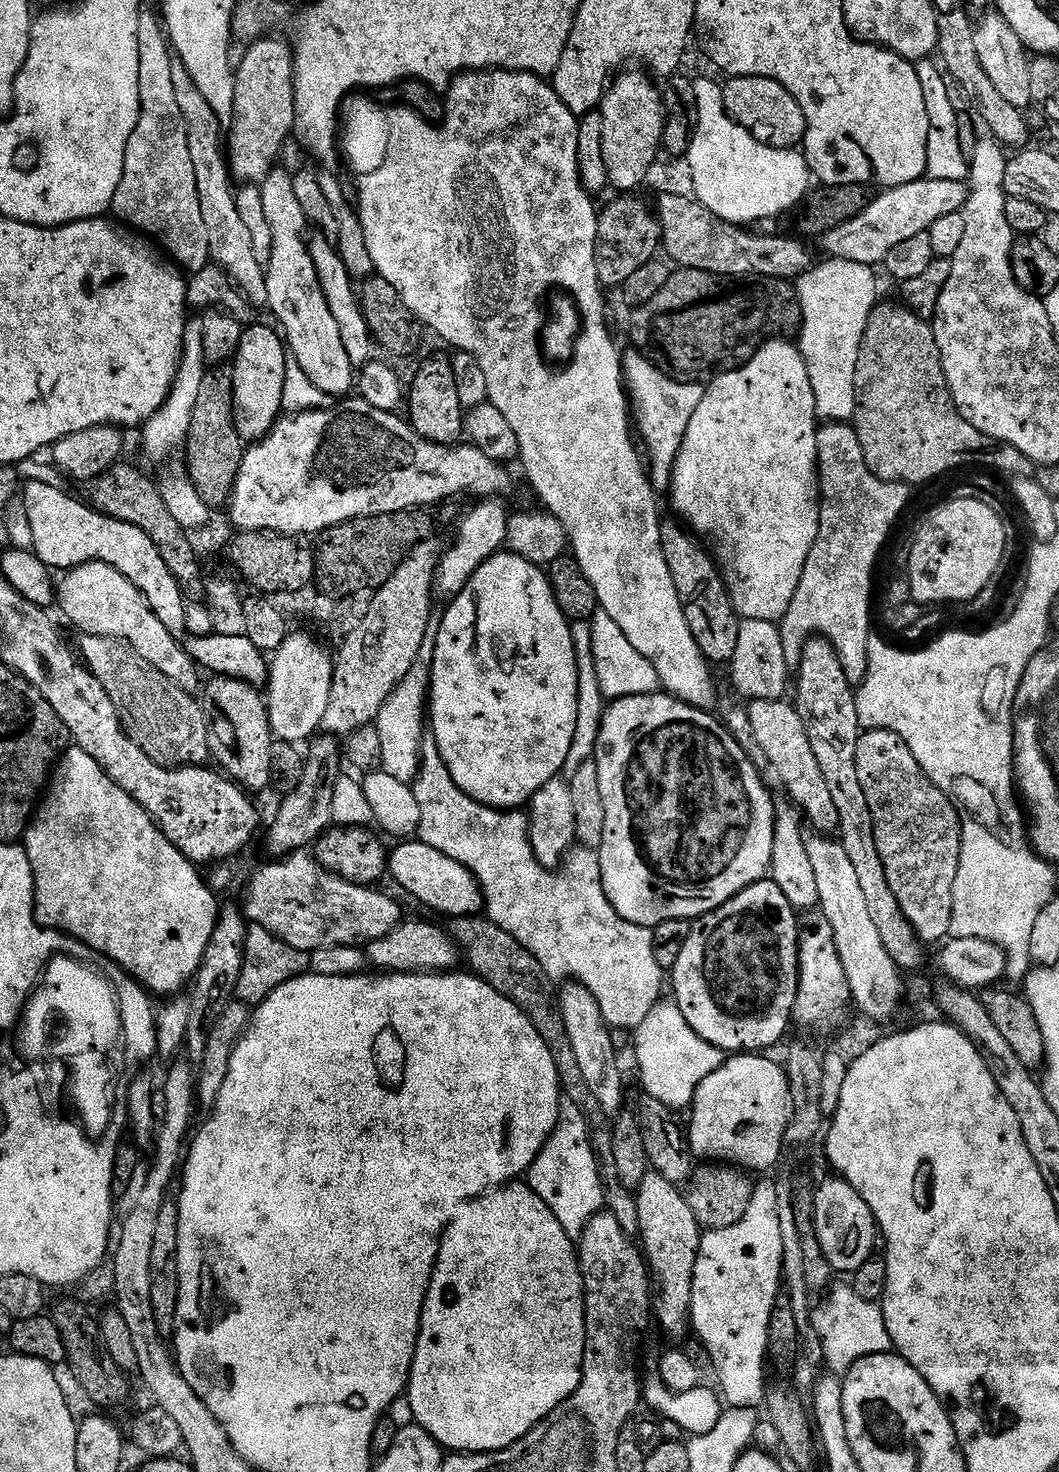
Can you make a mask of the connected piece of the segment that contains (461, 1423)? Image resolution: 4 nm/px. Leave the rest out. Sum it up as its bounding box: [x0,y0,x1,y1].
[406,1182,584,1454]

